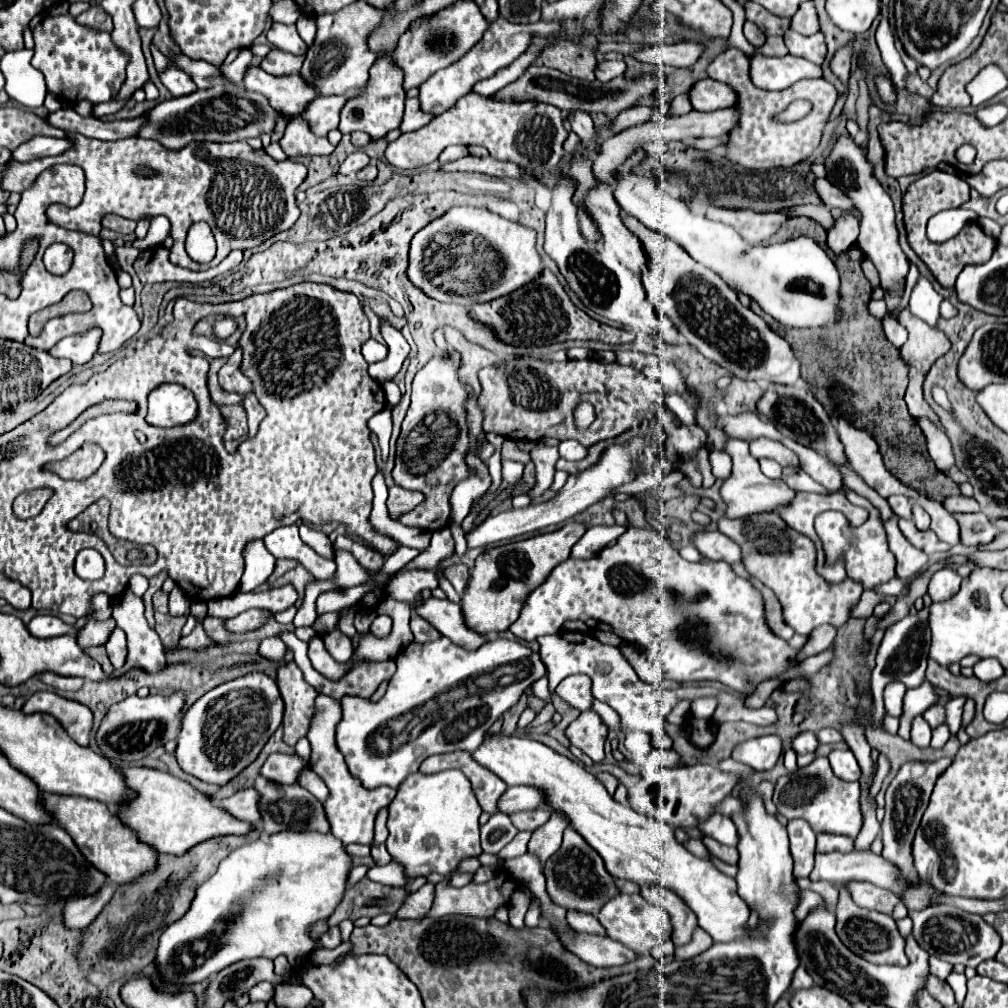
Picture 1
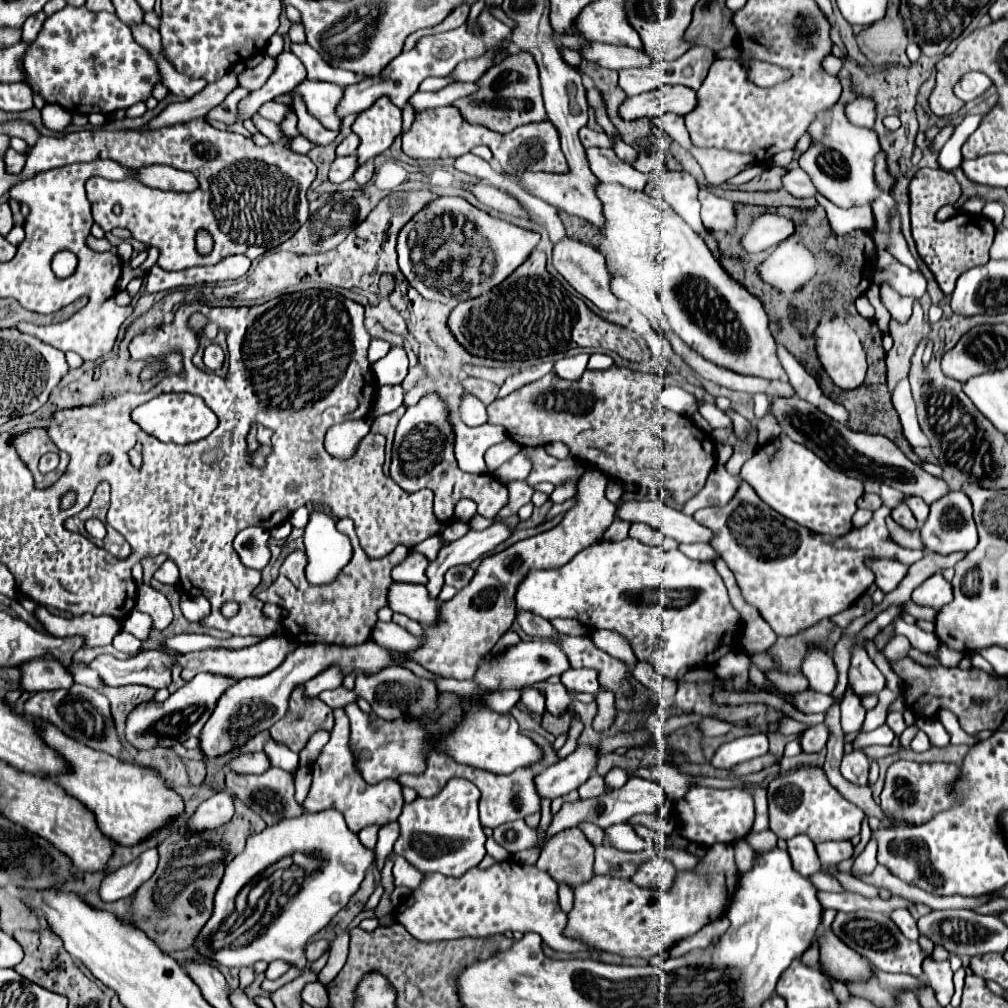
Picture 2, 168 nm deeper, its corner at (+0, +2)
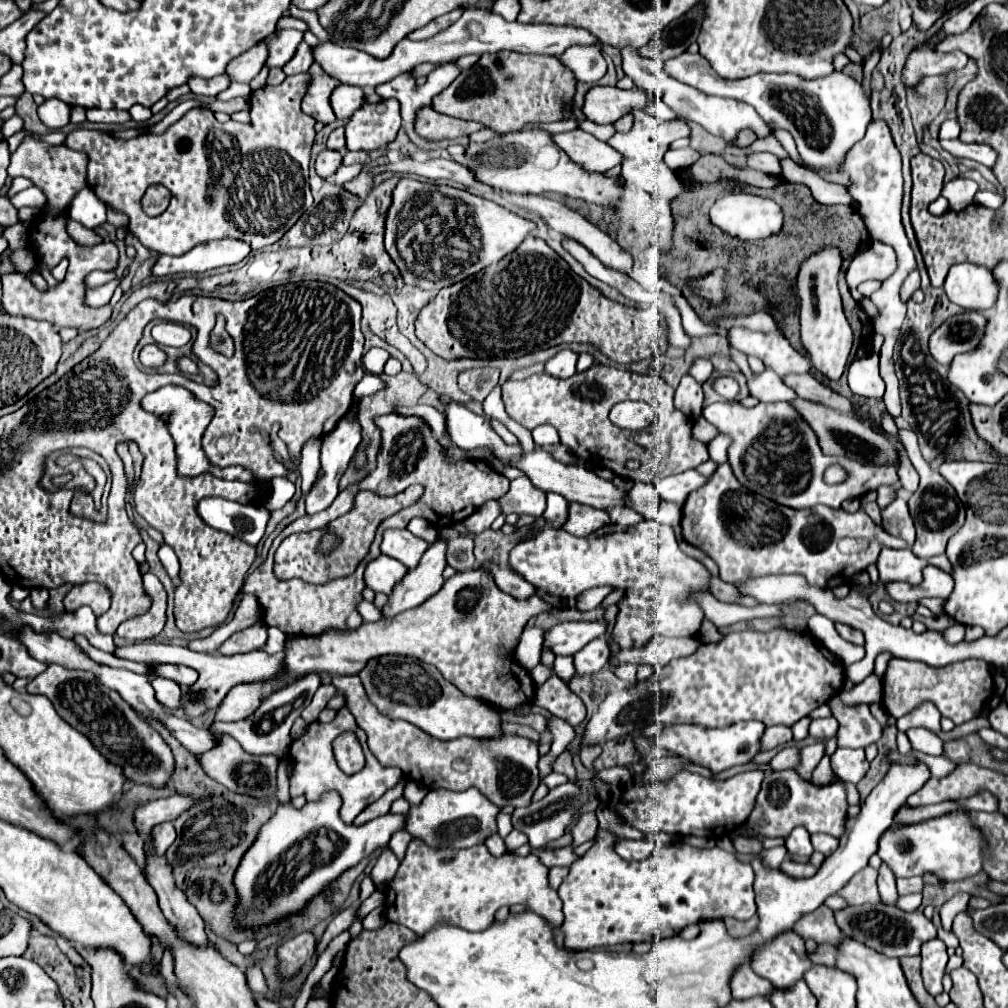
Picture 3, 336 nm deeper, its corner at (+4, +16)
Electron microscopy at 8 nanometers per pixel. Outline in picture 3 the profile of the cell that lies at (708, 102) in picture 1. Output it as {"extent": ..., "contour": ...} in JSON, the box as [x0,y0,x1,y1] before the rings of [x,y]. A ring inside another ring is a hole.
{"extent":[582,86,650,124],"contour":[[[594,86],[584,96],[582,112],[594,124],[612,124],[634,108],[648,106],[650,96],[638,90],[620,90],[610,86]]]}

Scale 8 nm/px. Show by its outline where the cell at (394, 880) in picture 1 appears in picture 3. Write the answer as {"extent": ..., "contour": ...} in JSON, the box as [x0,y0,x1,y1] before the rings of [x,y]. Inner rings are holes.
{"extent":[388,832,412,858],"contour":[[[398,832],[396,836],[392,836],[392,840],[390,840],[390,844],[388,844],[388,848],[398,856],[398,858],[402,858],[404,856],[404,852],[406,852],[406,846],[408,846],[408,842],[412,840],[412,836],[408,834],[408,832]]]}

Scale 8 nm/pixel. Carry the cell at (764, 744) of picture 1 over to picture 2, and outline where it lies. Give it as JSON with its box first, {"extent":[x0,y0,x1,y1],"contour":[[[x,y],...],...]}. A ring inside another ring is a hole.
{"extent":[712,732,770,770],"contour":[[[764,732],[760,734],[750,734],[750,736],[740,736],[732,742],[726,742],[722,744],[714,758],[712,758],[712,764],[716,768],[726,768],[730,770],[734,764],[738,762],[746,762],[746,760],[752,760],[752,758],[760,758],[764,754],[768,754],[770,746],[768,746],[768,736]]]}

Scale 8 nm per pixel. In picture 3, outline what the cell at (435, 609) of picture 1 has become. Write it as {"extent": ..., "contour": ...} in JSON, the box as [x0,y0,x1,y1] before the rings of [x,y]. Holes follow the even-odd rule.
{"extent":[364,554,408,594],"contour":[[[382,554],[366,566],[364,584],[368,588],[372,588],[374,592],[388,594],[388,592],[392,592],[392,584],[398,584],[404,578],[404,572],[408,572],[404,568],[404,564]]]}

